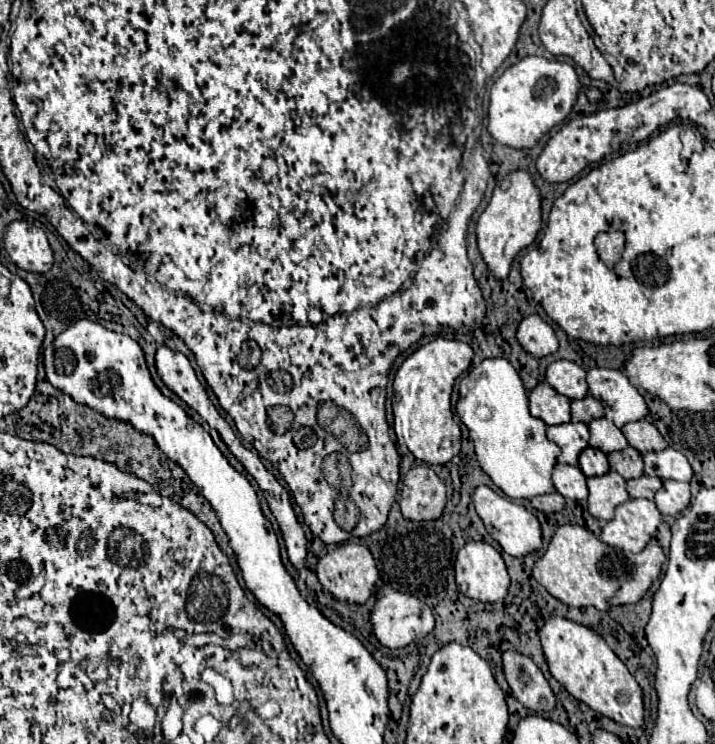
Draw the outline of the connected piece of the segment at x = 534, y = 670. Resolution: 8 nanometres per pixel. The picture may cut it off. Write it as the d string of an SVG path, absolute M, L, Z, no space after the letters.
M505 652L503 672L513 696L525 708L533 712L551 712L555 708L555 694L531 658L517 652Z

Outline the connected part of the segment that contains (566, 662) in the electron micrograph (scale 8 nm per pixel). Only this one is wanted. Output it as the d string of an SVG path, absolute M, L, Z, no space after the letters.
M555 616L545 622L541 630L541 644L549 664L549 672L557 682L565 686L571 696L623 726L639 728L643 724L643 690L627 670L627 666L615 656L615 652L599 634L577 622Z

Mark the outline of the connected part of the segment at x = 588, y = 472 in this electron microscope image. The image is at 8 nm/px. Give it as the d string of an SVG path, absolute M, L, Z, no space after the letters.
M587 448L579 456L579 468L583 470L583 474L587 478L591 478L591 476L603 476L603 474L609 472L609 462L607 462L607 456L601 450Z

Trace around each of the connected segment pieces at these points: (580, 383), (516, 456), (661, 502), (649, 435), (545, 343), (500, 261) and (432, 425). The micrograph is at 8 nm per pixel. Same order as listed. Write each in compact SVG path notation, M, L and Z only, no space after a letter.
M557 360L547 368L547 384L571 400L587 396L585 376L587 372L569 360Z
M505 358L483 360L467 376L463 376L461 388L459 388L457 414L459 414L461 422L469 428L481 468L489 474L489 478L495 482L495 486L499 486L509 498L515 498L515 500L529 498L531 500L533 496L555 492L555 486L551 482L551 472L553 472L553 466L557 464L557 456L559 456L561 448L555 442L547 440L547 436L545 436L547 424L529 414L527 392L523 388L519 374L509 364L509 360L505 360Z
M665 480L663 488L655 494L655 504L663 516L675 516L689 506L691 492L687 482Z
M637 420L637 422L629 422L623 426L623 434L627 438L627 442L639 450L641 454L647 452L657 452L657 450L665 450L669 444L663 440L663 436L659 434L659 430L653 426L653 422L649 420Z
M537 314L523 318L523 322L517 328L517 342L523 346L525 352L533 354L535 358L555 354L559 346L553 328Z
M525 170L511 172L493 192L493 198L485 212L477 220L477 248L489 268L489 272L497 280L505 280L509 276L509 268L513 258L527 246L531 246L541 230L541 196L535 188L531 176Z
M435 338L415 350L397 370L393 388L394 431L411 454L427 464L447 464L461 450L461 428L453 420L451 392L455 380L471 366L473 350L465 342Z

